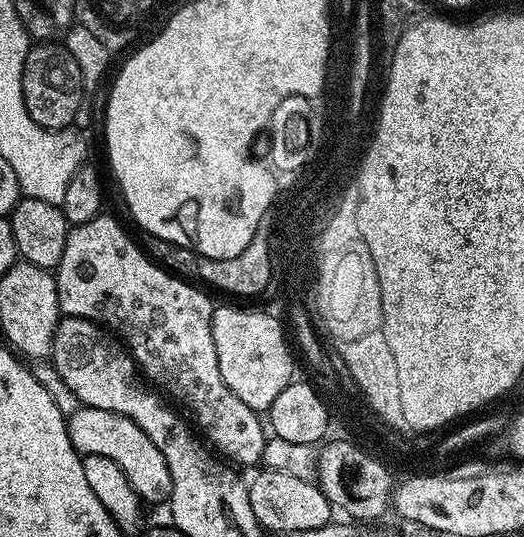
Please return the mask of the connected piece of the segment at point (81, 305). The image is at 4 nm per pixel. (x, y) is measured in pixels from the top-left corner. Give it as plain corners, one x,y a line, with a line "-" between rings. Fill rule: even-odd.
106,215
94,217
89,223
74,226
68,232
65,255
61,255
61,263
54,270
53,276
60,310
66,316
83,317
86,321
96,322
110,330
135,358
138,372
156,390
162,391
172,402
180,401
189,412
195,413
194,428
220,458
226,459
235,467
259,465
262,462
263,448
269,440
264,422
262,425
259,422
260,414
241,403
241,399
237,399
237,395
229,391
225,379
221,379
217,347
213,343
211,330
213,304
211,305
210,299
202,293
204,290
198,284
190,285
189,282
166,273
161,266
154,265
131,242
130,235
113,218

